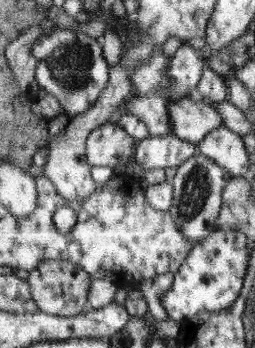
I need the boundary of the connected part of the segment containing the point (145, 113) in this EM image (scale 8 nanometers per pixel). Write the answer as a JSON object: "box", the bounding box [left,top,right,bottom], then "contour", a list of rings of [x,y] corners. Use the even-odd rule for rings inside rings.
{"box":[119,94,173,136],"contour":[[[134,94],[120,107],[119,115],[123,112],[142,119],[152,136],[173,134],[169,103],[161,95]]]}

